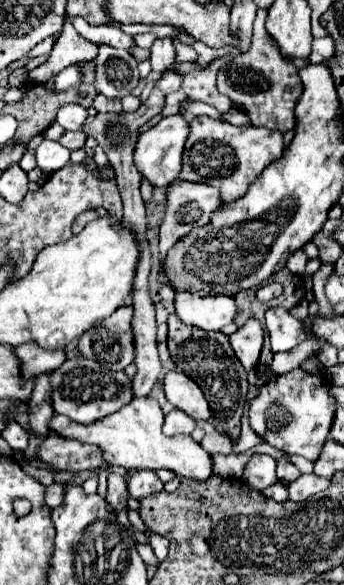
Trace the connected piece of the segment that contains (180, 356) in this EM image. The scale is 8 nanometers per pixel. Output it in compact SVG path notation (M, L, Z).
M170 315L168 319L168 349L176 363L176 369L182 369L188 377L192 377L200 389L204 391L204 397L212 409L212 425L224 433L226 437L240 437L240 417L246 403L248 393L248 379L246 369L236 359L228 337L218 333L206 333L196 327L184 325L178 317Z

